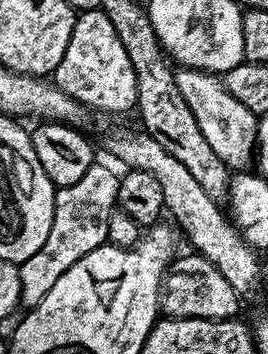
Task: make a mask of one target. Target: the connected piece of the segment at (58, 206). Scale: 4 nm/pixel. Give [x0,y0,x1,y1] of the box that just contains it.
[19,164,118,308]

